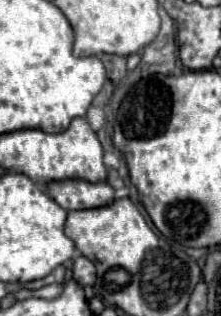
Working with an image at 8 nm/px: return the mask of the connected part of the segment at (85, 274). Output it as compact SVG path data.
M79 255L75 261L73 261L73 279L83 285L83 287L93 287L95 285L95 265L93 261L89 261L87 257Z

